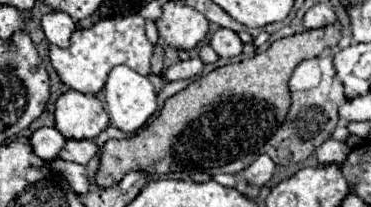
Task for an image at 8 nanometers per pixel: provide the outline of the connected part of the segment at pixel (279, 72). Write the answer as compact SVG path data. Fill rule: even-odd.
M328 27L314 29L314 31L302 31L302 33L298 33L298 35L292 35L292 37L284 37L284 39L274 41L274 43L268 47L268 51L264 51L264 53L258 53L258 55L254 55L254 57L250 57L250 59L240 61L240 63L230 63L230 65L218 67L218 69L210 71L208 75L202 75L202 77L196 79L192 85L188 85L184 91L178 91L176 95L172 95L170 99L166 99L164 107L160 109L158 117L150 123L150 127L140 129L134 137L108 141L108 143L102 147L102 151L100 151L100 167L98 167L98 173L96 173L96 185L98 185L100 189L108 189L108 187L120 183L120 179L122 179L126 173L130 173L130 171L142 171L142 173L146 173L146 175L164 175L164 173L184 171L184 169L186 169L186 171L208 171L208 169L216 169L216 167L222 167L222 165L226 165L226 163L232 163L232 161L236 161L236 159L240 159L240 161L248 161L248 159L256 157L256 155L260 153L262 145L266 143L266 139L270 139L270 135L274 135L274 131L276 131L276 129L282 125L282 121L286 119L286 111L288 111L288 107L290 107L288 79L290 79L292 71L296 69L296 65L298 65L300 61L304 61L304 59L312 59L312 57L318 57L326 47L328 47Z

